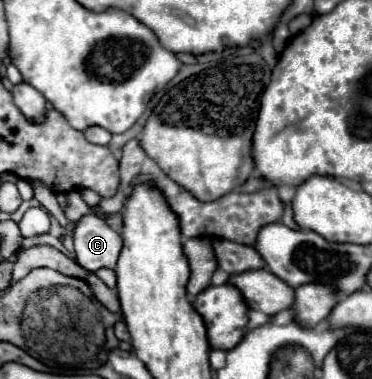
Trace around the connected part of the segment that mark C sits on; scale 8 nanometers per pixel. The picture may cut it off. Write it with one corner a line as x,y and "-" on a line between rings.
85,215
75,227
75,253
77,261
91,273
101,267
113,269
123,247
121,235
97,215

